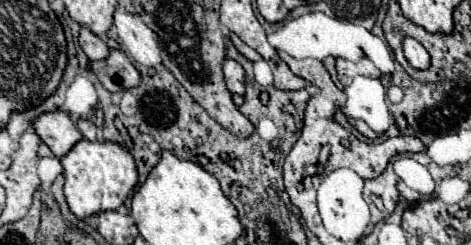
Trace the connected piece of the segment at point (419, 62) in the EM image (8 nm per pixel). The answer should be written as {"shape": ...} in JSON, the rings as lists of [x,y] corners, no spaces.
{"shape":[[[411,37],[403,39],[403,53],[405,53],[405,59],[409,61],[411,67],[415,67],[415,69],[427,69],[429,67],[431,57],[425,51],[425,47],[421,47],[421,43],[417,43],[415,39],[411,39]]]}

